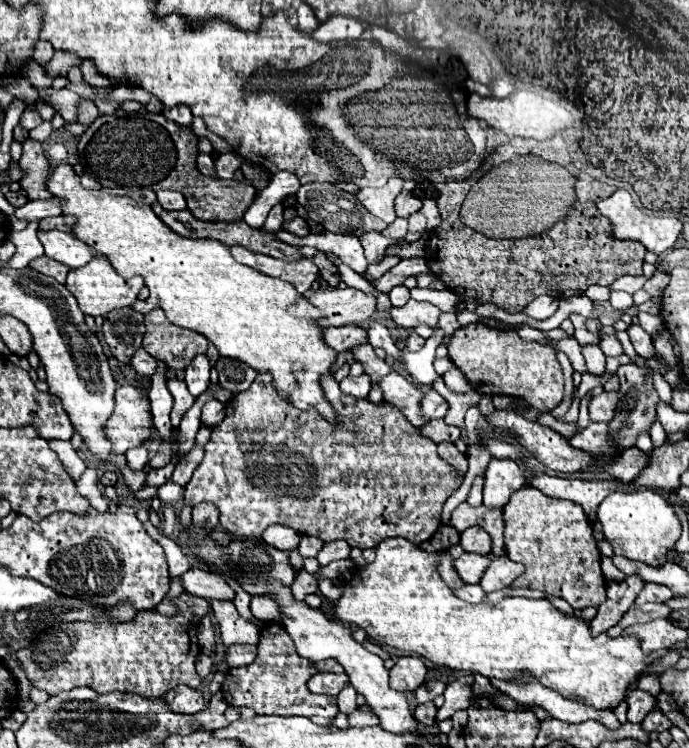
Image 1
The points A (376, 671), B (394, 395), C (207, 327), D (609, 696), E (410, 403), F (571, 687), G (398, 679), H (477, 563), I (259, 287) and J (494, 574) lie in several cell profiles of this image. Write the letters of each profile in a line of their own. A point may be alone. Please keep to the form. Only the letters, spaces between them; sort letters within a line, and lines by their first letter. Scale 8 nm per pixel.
A
B E
C I
D F
G
H
J

